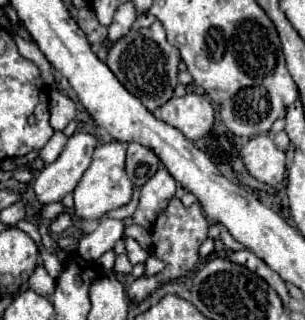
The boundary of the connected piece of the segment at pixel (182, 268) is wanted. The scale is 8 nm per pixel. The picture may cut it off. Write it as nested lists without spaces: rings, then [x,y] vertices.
[[[172,198],[168,208],[164,212],[158,214],[158,220],[154,222],[152,228],[152,248],[154,248],[154,256],[158,260],[164,262],[164,270],[158,272],[156,276],[148,276],[148,278],[138,278],[130,284],[128,288],[128,298],[132,302],[142,302],[150,292],[156,290],[158,284],[168,282],[168,280],[176,280],[180,276],[186,276],[198,262],[198,248],[200,244],[208,238],[208,220],[202,214],[202,206],[198,202],[194,202],[192,206],[184,206],[180,202],[180,198]]]

